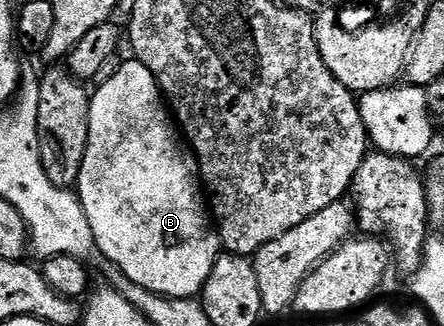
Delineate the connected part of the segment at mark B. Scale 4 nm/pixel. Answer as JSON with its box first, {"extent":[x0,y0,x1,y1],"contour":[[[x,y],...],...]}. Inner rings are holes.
{"extent":[78,60,222,298],"contour":[[[129,60],[129,62],[122,63],[116,71],[114,70],[99,83],[101,86],[97,88],[96,94],[94,90],[90,98],[90,136],[86,156],[82,160],[82,172],[78,183],[80,203],[86,212],[86,220],[90,220],[90,228],[94,232],[94,240],[98,248],[126,277],[134,280],[134,284],[142,284],[142,288],[167,298],[196,298],[210,276],[210,268],[214,268],[216,258],[222,253],[220,236],[210,217],[210,206],[206,201],[205,191],[198,188],[198,174],[194,169],[193,159],[186,149],[186,142],[181,131],[174,125],[169,103],[160,93],[160,86],[154,80],[150,68],[146,68],[138,61]]]}

